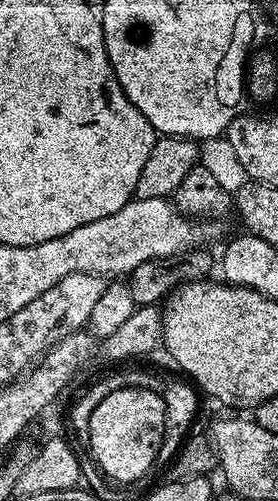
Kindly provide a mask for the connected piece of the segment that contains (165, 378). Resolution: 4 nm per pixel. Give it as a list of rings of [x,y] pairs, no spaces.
[[[117,371],[114,375],[105,375],[102,379],[95,380],[74,401],[73,408],[69,411],[69,423],[73,426],[75,434],[81,435],[81,437],[88,436],[91,413],[95,409],[95,405],[99,405],[99,401],[103,401],[103,397],[111,397],[111,393],[115,393],[124,387],[142,387],[158,395],[165,406],[165,436],[157,454],[157,463],[161,465],[163,463],[165,465],[172,464],[177,457],[177,452],[181,449],[181,444],[190,434],[191,428],[189,426],[192,425],[193,418],[197,415],[198,388],[192,382],[186,381],[184,378],[181,379],[176,379],[173,375],[164,375],[161,371]]]

